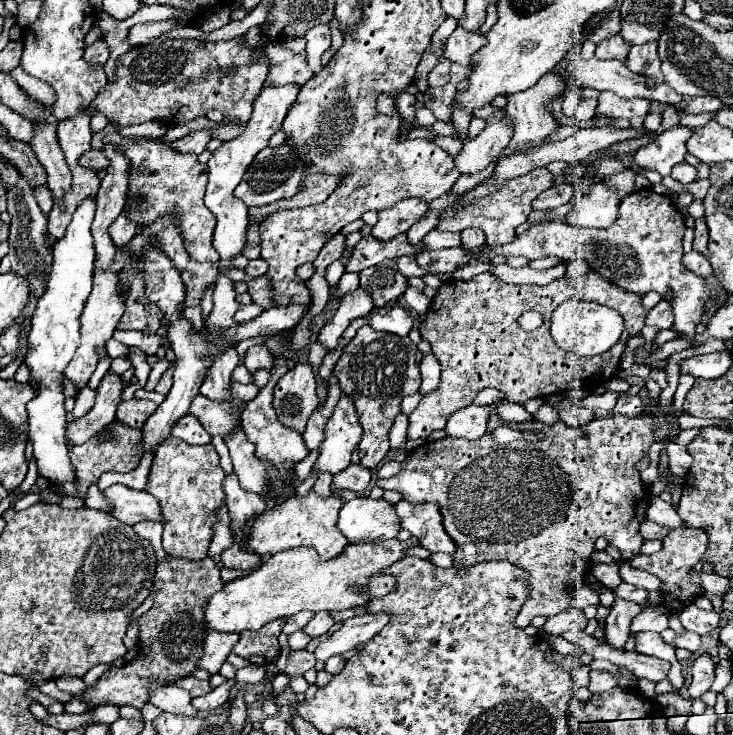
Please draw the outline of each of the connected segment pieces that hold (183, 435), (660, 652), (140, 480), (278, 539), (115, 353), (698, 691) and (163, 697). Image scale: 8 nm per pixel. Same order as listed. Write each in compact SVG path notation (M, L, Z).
M186 414L172 426L172 436L188 442L188 444L208 444L210 434L204 430L204 426L198 422L198 418Z
M658 632L634 634L634 638L636 638L636 652L646 654L646 656L656 656L656 658L662 658L662 660L668 660L670 664L676 662L674 648L668 642L664 642Z
M154 450L146 452L142 458L140 458L140 466L130 472L130 474L112 474L112 472L106 472L100 476L100 486L110 486L110 484L124 484L124 486L130 486L134 490L144 490L146 484L148 484L148 472L150 472L150 466L152 466L152 458L154 458Z
M314 488L306 496L294 494L286 502L278 504L276 508L266 510L262 516L258 516L254 520L252 536L250 536L250 540L246 540L242 544L242 548L246 552L256 552L256 554L264 556L266 552L276 554L276 552L298 548L298 546L310 546L310 548L318 550L322 560L330 560L330 558L338 556L344 550L344 546L348 544L348 540L342 536L342 532L336 526L340 508L342 508L342 498L336 492L330 492L330 496L326 496L326 498L316 494Z
M110 339L106 343L108 355L114 359L120 356L127 356L129 354L129 347L123 345L115 339Z
M702 654L694 660L692 666L692 682L688 686L688 694L690 698L702 698L704 692L710 690L714 680L714 662L710 660L710 654Z
M156 684L156 688L152 688L152 694L150 694L150 704L158 706L164 712L182 714L182 716L196 716L198 710L190 704L190 700L192 700L190 694L184 692L182 688L178 688L176 684L170 684L166 688Z

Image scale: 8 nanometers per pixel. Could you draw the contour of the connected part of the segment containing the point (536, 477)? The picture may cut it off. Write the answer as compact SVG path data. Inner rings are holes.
M492 404L492 412L490 412L490 422L488 422L488 432L478 438L478 440L460 440L460 438L442 438L442 440L428 440L424 442L420 448L412 450L406 460L402 462L402 468L396 476L388 478L388 480L376 480L376 486L384 488L384 490L396 490L404 496L404 500L408 502L436 502L440 506L440 512L444 516L444 528L448 532L448 536L454 540L456 544L456 552L452 554L454 556L454 566L456 568L466 568L466 566L472 566L472 564L478 564L478 562L490 562L490 560L506 560L510 564L516 564L520 566L524 572L528 572L528 588L530 588L530 600L524 602L518 618L516 618L516 626L518 628L526 628L532 618L536 616L554 616L558 612L562 612L564 608L570 608L570 596L572 592L584 584L586 580L586 568L590 568L590 562L588 562L588 556L594 552L594 542L596 538L604 536L612 546L616 546L622 554L624 560L632 560L634 556L640 554L640 546L644 542L644 538L640 536L640 524L646 520L646 510L650 506L650 492L648 488L644 486L642 478L640 478L640 472L636 470L636 464L648 454L648 448L652 446L652 442L658 438L658 424L664 422L664 410L660 406L654 408L654 416L652 412L648 414L642 414L642 416L636 416L636 418L626 418L626 416L620 416L620 414L614 414L612 418L596 418L592 424L588 424L586 428L570 428L566 426L564 422L556 422L556 424L542 424L542 422L536 422L536 420L526 420L526 422L504 422L496 416L496 404ZM500 426L510 426L510 428L516 428L516 430L540 430L544 432L544 440L540 442L526 442L526 440L518 440L518 442L510 442L510 444L498 444L492 440L492 432Z

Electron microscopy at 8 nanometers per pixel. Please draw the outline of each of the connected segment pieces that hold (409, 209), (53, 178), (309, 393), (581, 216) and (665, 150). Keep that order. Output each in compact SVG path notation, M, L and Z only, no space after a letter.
M408 198L388 210L380 210L378 212L380 220L372 228L372 236L380 240L390 240L400 232L408 232L408 228L416 224L420 216L424 216L424 212L426 212L424 200L416 200L416 198Z
M44 108L44 120L48 120L48 124L44 124L44 128L34 128L34 138L30 140L30 146L48 174L48 188L54 196L54 202L60 202L62 196L70 190L72 172L56 138L58 120L56 116L52 116L52 112L48 112L48 108Z
M300 358L296 368L286 372L286 376L278 380L274 388L272 408L276 410L282 426L300 434L304 432L310 414L318 408L314 372L306 358Z
M596 182L588 194L584 194L574 208L566 214L566 222L582 228L608 228L618 218L620 196L604 182Z
M676 126L660 134L654 142L640 148L634 154L634 160L640 168L656 170L662 176L668 176L672 166L684 160L686 154L686 140L692 136L692 128Z

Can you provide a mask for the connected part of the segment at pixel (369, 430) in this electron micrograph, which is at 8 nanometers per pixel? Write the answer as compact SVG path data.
M362 326L358 328L356 336L344 348L342 358L334 366L334 374L340 380L340 388L354 400L364 428L360 442L360 450L366 452L360 462L364 464L364 468L376 468L390 450L388 432L394 424L396 414L400 414L400 402L404 396L418 392L422 384L420 360L422 352L408 336L400 338L396 334L376 332L370 326Z

